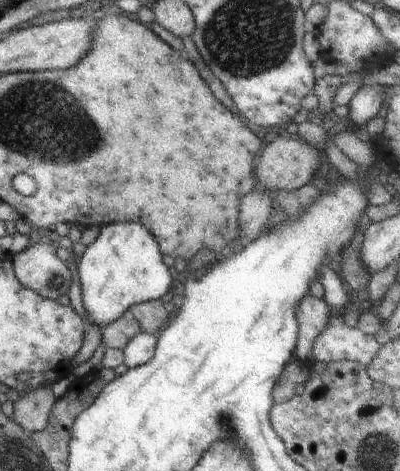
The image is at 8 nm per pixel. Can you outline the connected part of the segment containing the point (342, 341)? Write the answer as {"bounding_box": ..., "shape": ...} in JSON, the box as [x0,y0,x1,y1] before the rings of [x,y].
{"bounding_box":[305,312,380,366],"shape":[[[330,312],[324,329],[313,341],[312,351],[310,354],[312,358],[309,358],[309,363],[305,360],[305,364],[313,366],[312,363],[322,362],[328,365],[335,361],[350,360],[363,363],[367,366],[380,347],[378,338],[363,334],[357,327],[348,326],[343,321],[343,312]]]}

